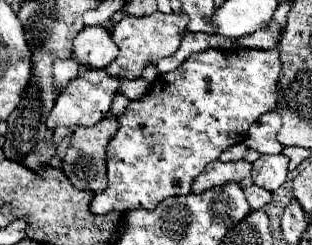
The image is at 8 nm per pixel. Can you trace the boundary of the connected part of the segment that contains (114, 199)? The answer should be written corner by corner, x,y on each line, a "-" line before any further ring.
279,44
271,50
205,50
191,54
177,70
159,74
145,96
133,100
119,120
119,130
107,146
109,186
95,194
91,212
107,214
111,210
129,212
135,208
155,208
169,196
189,194
193,178
233,144
245,140
247,128
277,104
277,78
281,72

